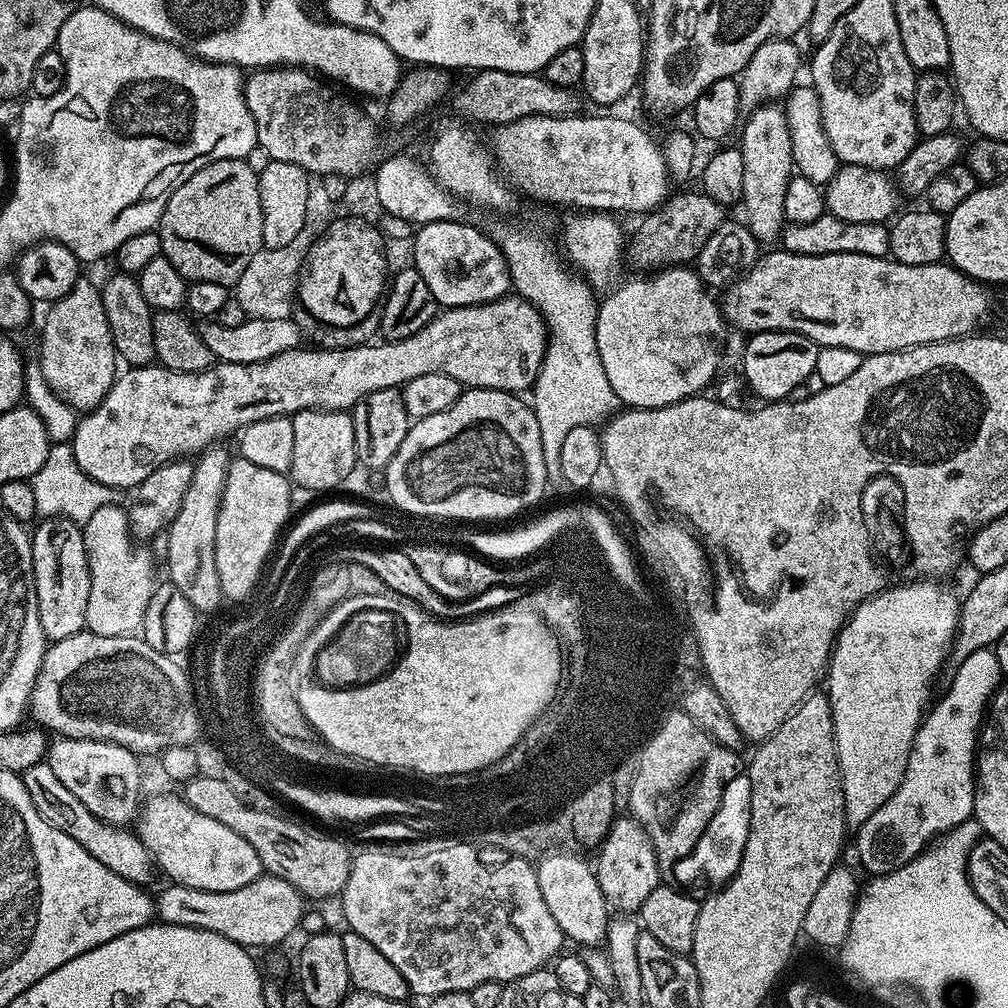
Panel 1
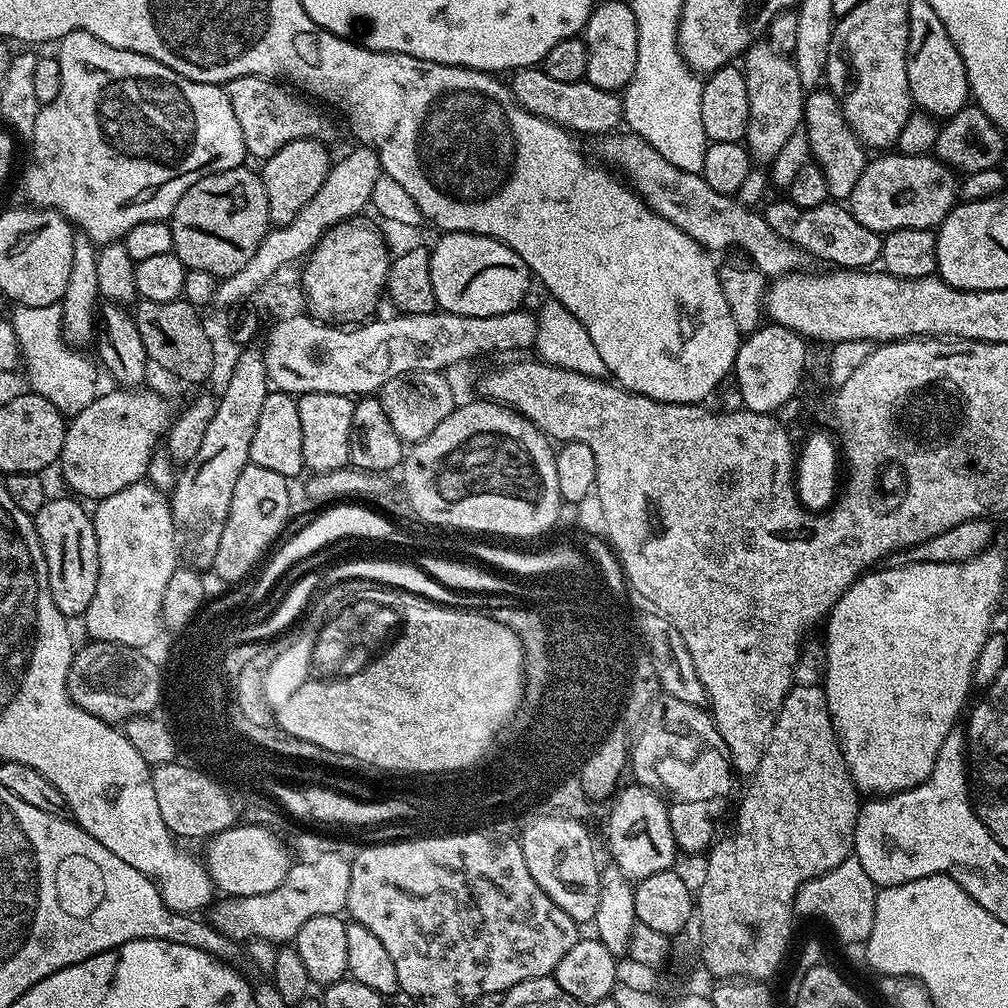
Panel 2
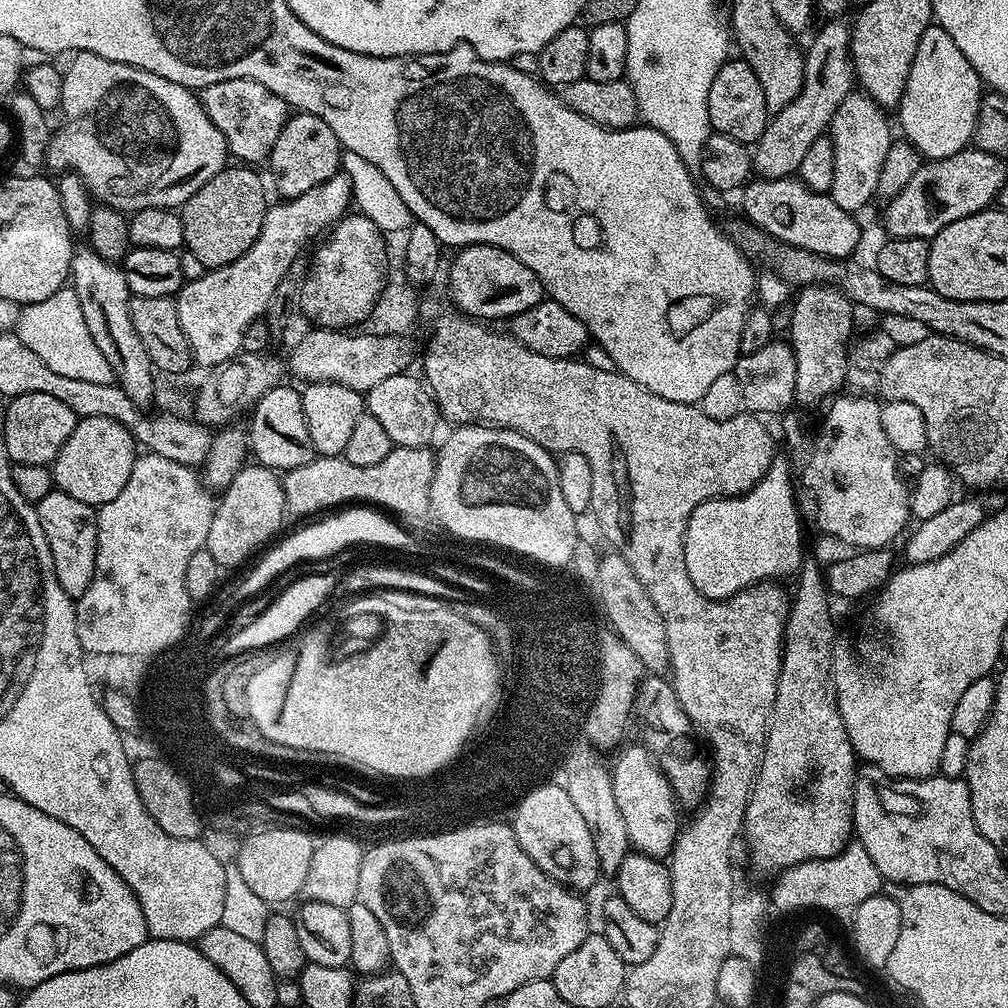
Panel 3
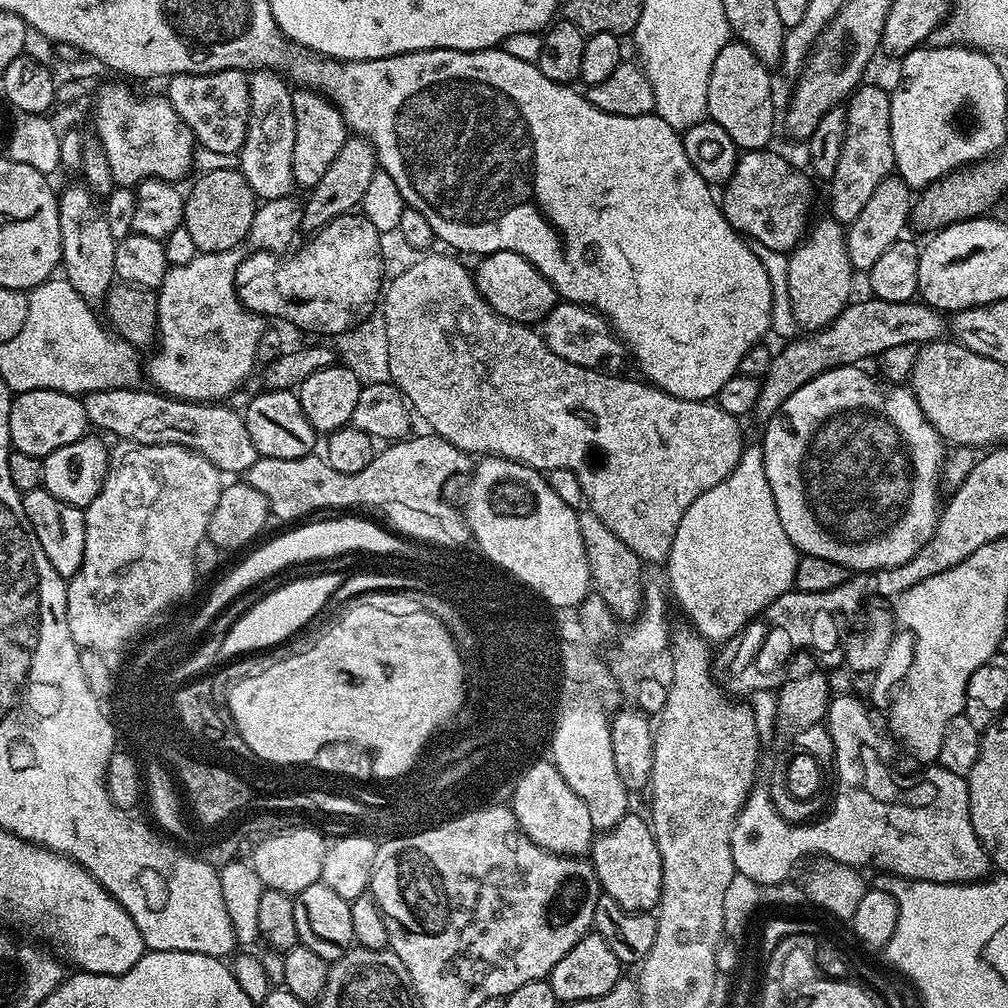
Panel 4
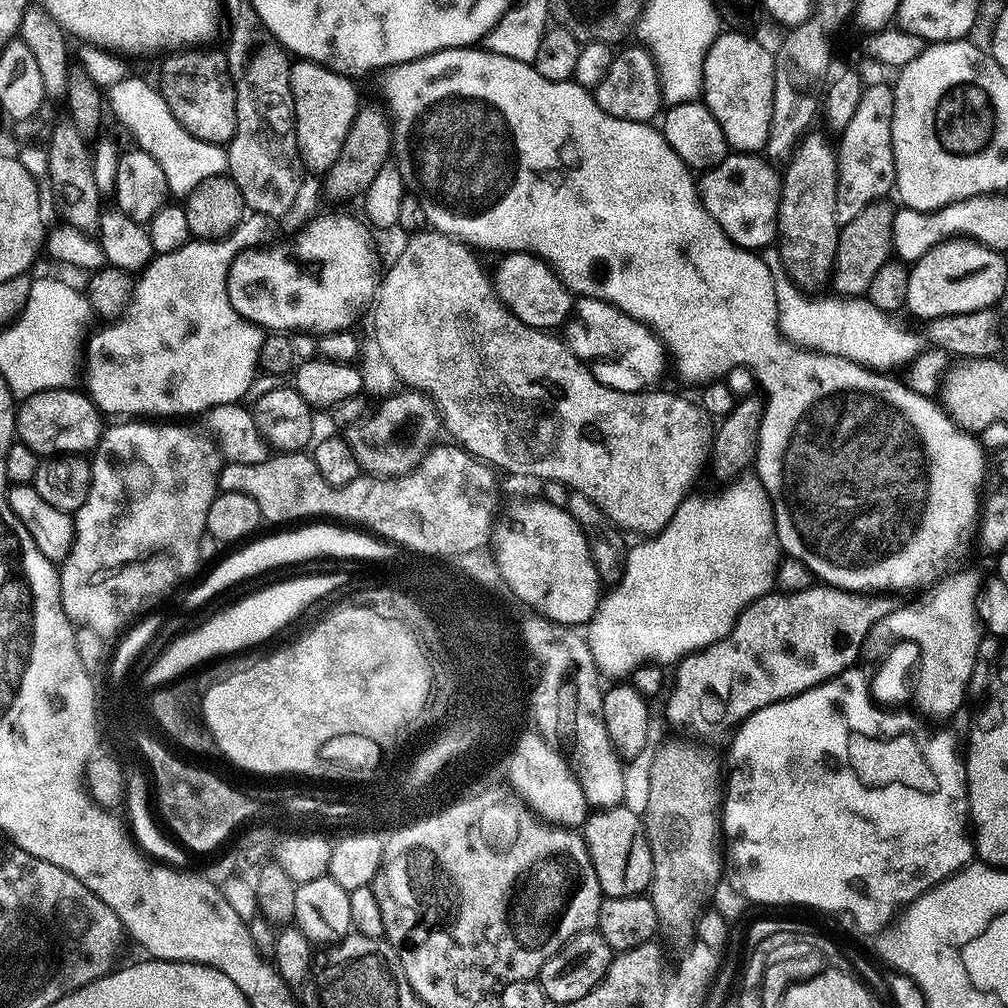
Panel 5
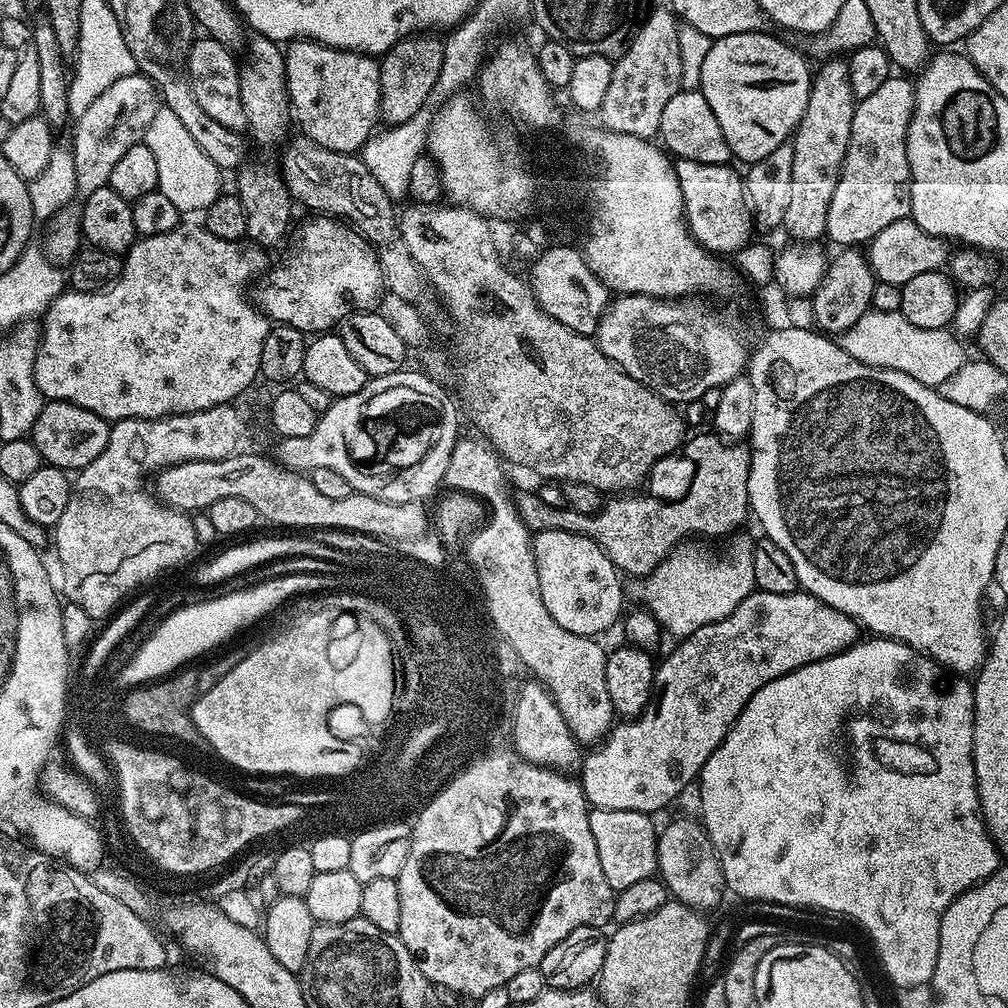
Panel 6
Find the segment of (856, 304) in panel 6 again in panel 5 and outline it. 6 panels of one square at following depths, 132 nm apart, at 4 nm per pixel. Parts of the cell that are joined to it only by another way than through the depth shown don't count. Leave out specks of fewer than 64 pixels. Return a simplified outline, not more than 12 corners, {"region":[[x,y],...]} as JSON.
{"region":[[888,202],[843,225],[830,288],[863,297],[893,255]]}

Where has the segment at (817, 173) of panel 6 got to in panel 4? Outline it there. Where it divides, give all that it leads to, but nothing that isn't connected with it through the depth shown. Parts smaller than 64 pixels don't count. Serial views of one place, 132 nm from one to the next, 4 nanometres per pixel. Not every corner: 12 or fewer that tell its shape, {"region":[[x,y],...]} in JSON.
{"region":[[825,218],[788,256],[797,327],[819,331],[852,296],[845,225]]}

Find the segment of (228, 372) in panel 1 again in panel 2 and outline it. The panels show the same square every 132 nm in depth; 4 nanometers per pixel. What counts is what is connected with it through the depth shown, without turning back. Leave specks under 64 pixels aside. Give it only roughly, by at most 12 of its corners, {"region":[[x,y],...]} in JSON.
{"region":[[156,392],[97,395],[58,469],[99,502],[148,475],[168,431]]}

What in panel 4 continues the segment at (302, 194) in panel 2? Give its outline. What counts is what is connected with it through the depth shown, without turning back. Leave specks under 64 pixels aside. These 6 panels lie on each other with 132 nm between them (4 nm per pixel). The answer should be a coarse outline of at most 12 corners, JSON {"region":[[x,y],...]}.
{"region":[[320,92],[292,94],[294,178],[311,190],[348,141]]}

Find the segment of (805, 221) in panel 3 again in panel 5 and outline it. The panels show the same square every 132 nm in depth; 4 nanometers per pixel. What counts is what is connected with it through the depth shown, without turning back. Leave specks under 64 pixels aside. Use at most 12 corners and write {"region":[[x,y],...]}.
{"region":[[733,151],[699,177],[700,201],[740,248],[777,239],[782,176]]}

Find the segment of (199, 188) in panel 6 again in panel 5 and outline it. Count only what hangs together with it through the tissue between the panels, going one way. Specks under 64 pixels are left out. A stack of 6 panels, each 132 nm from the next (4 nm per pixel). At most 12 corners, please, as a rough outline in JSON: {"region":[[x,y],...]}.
{"region":[[130,74],[107,89],[109,111],[186,198],[228,168],[227,149],[178,122]]}

